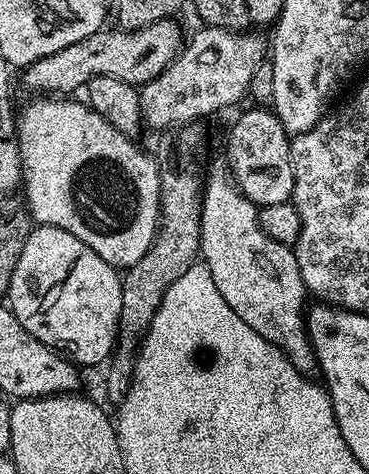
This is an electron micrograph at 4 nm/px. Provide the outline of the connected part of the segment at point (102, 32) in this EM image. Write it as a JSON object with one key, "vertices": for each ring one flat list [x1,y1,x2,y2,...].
{"vertices":[[164,18,138,30,109,29,102,28,87,36,87,40,79,40,79,44,71,44,71,48,43,56,43,60,24,67,20,85,22,82,37,96,73,96,95,76,115,76,115,80,140,88,155,80,181,53,181,26,173,18]]}

